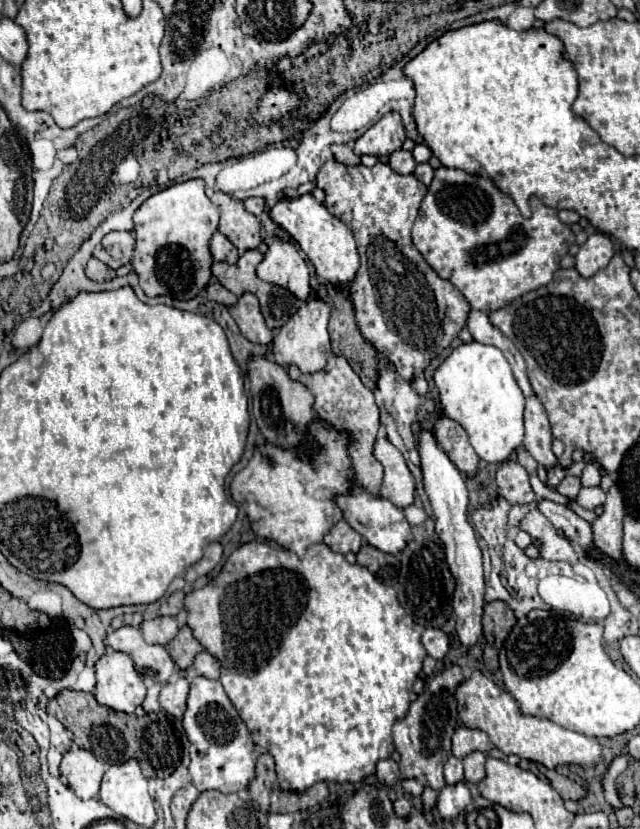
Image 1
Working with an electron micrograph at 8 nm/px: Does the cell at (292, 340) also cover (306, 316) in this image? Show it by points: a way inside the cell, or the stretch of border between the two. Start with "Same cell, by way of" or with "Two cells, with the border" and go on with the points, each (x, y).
Same cell, by way of (304, 331)

